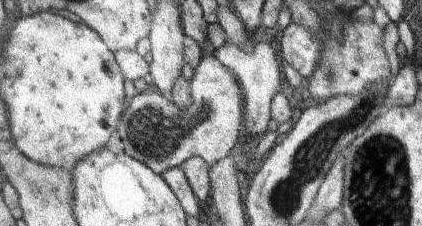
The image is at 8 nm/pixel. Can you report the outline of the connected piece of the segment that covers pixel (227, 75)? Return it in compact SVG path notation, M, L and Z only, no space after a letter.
M208 55L201 58L194 73L190 81L193 104L188 109L177 106L165 94L150 88L147 92L134 96L121 117L117 134L123 142L123 150L129 153L129 156L149 165L156 173L162 174L169 169L180 167L193 157L201 157L210 167L216 165L231 154L244 128L244 90L232 69L216 56Z

